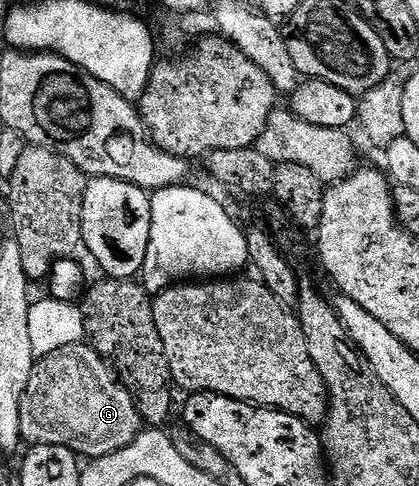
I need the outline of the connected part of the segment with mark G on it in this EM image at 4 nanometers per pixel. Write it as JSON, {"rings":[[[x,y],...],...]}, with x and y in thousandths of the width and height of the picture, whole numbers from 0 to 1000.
{"rings":[[[208,706],[141,714],[141,722],[122,722],[122,730],[86,737],[79,761],[74,763],[74,780],[64,780],[64,805],[55,805],[55,821],[50,823],[50,835],[45,837],[45,879],[50,881],[53,909],[67,912],[72,918],[138,916],[141,920],[160,920],[193,944],[253,940],[274,928],[301,924],[305,916],[341,889],[337,848],[327,844],[327,831],[317,827],[315,813],[298,802],[298,796],[289,790],[286,782],[274,780],[274,770],[260,745],[239,735]]]}

